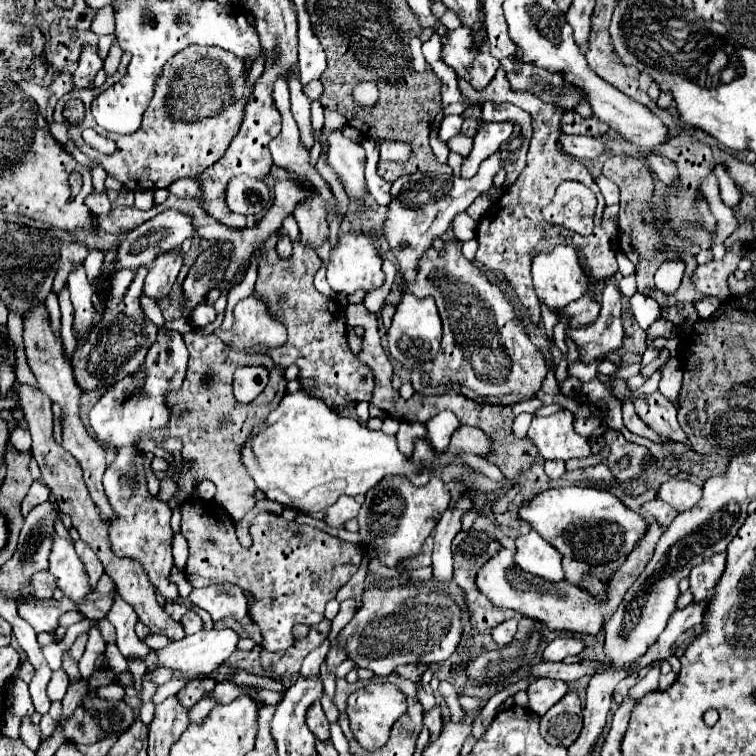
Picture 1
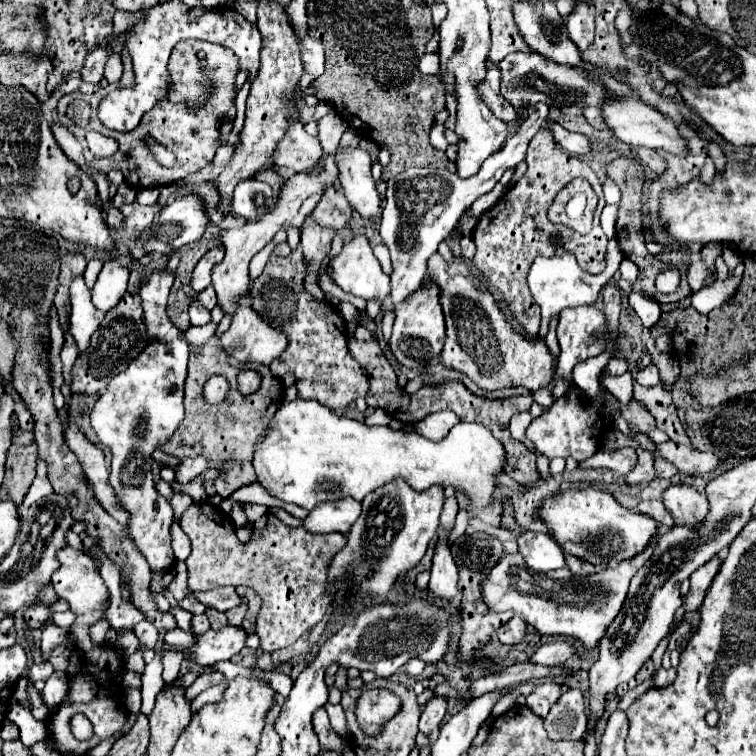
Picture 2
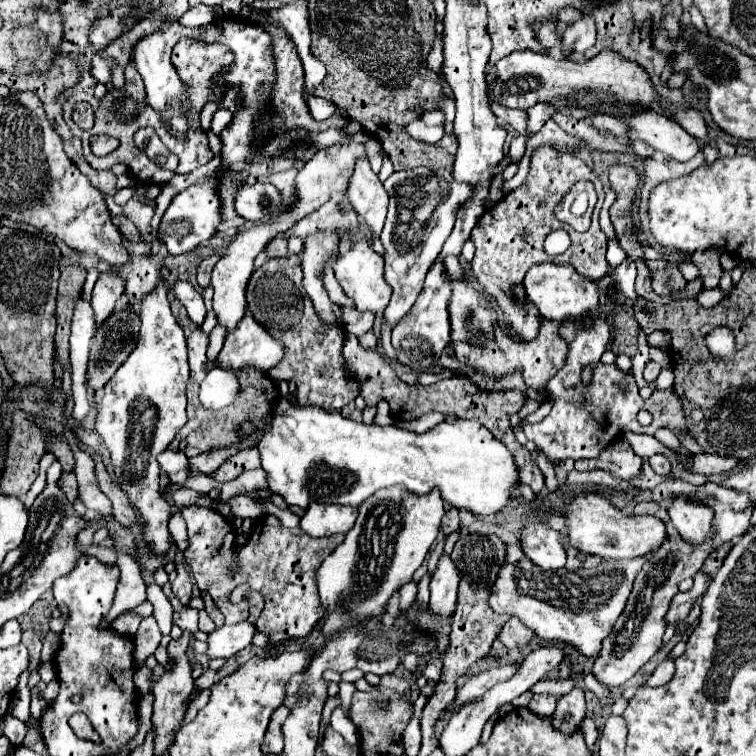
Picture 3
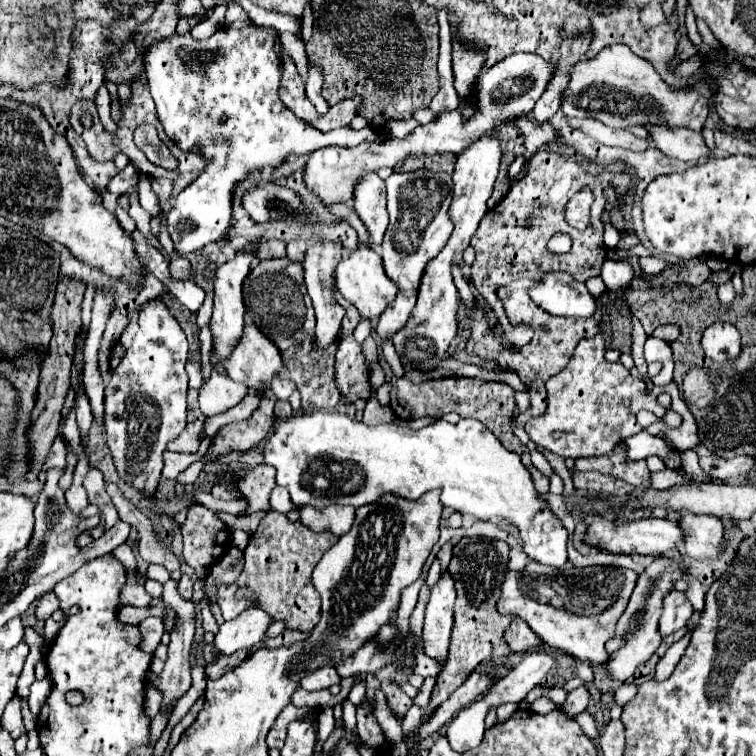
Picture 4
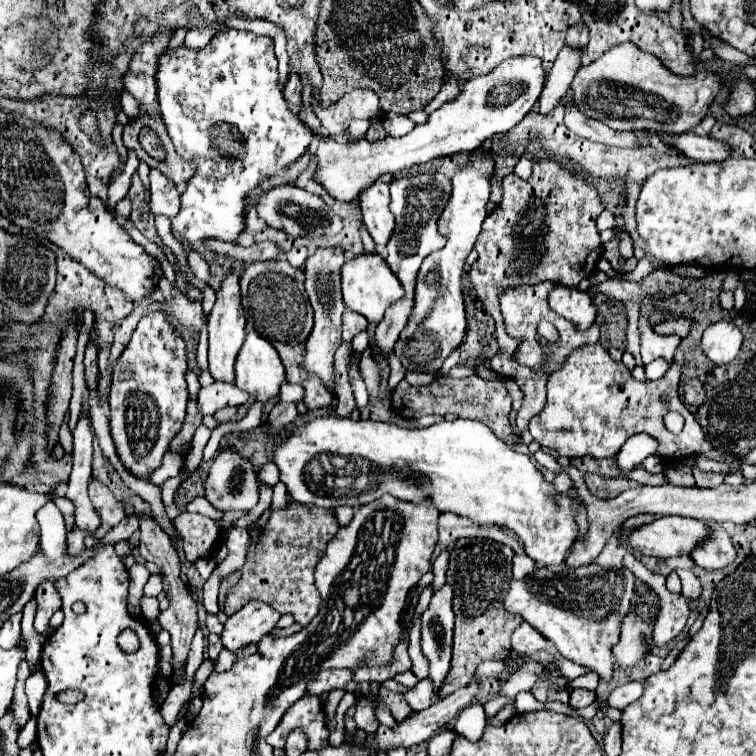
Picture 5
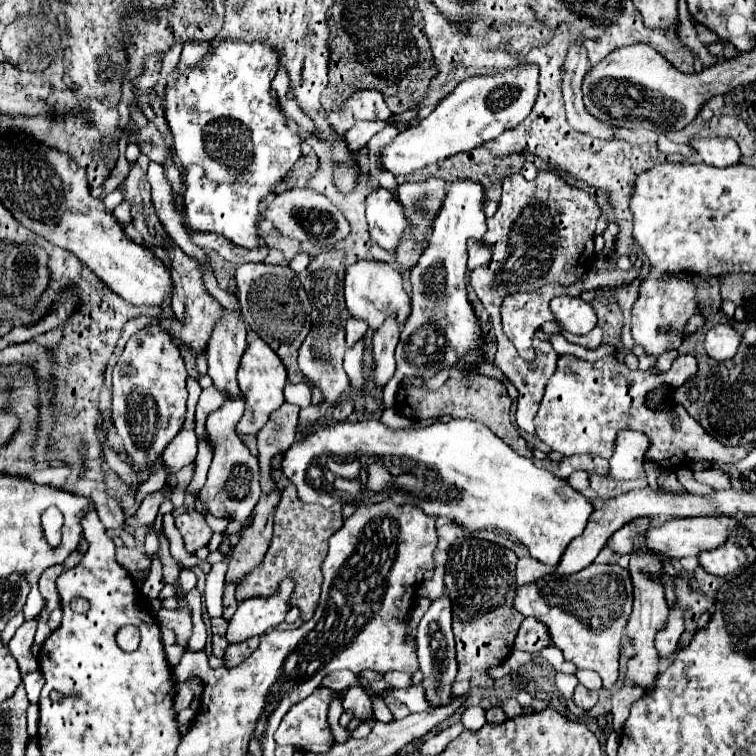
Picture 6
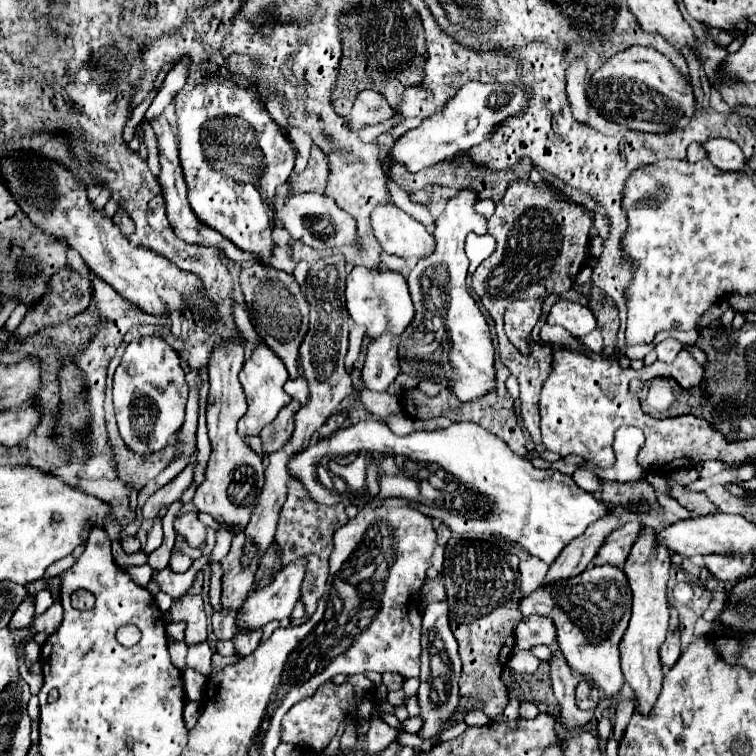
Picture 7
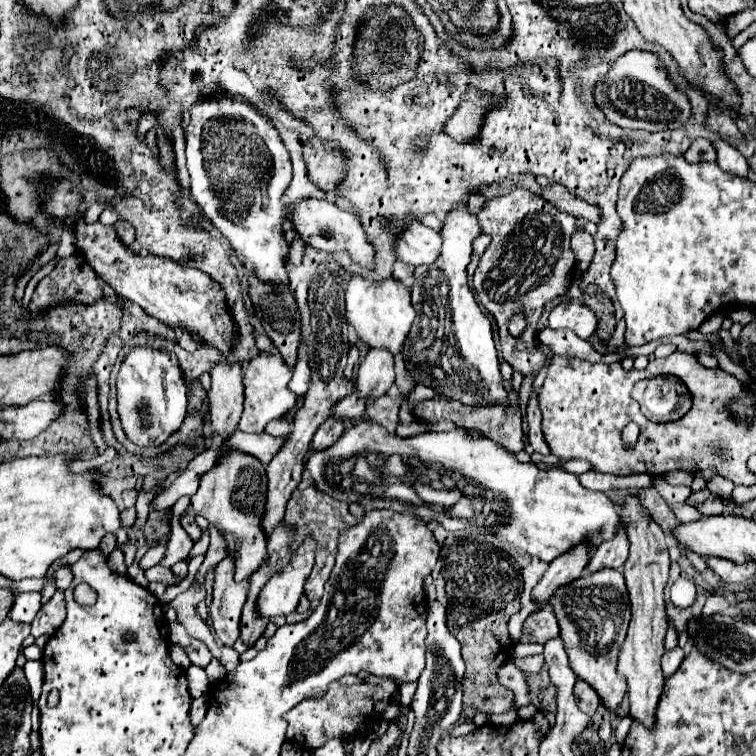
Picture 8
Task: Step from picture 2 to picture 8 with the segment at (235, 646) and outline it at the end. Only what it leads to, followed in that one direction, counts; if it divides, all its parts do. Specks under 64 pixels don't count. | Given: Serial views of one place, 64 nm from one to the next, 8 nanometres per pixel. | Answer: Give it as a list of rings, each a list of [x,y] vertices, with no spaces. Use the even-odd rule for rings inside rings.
[[[308,536],[296,550],[292,562],[280,574],[274,574],[272,580],[268,580],[258,598],[258,610],[262,616],[272,618],[278,614],[290,614],[298,608],[304,594],[304,584],[314,566],[316,544],[318,542]]]

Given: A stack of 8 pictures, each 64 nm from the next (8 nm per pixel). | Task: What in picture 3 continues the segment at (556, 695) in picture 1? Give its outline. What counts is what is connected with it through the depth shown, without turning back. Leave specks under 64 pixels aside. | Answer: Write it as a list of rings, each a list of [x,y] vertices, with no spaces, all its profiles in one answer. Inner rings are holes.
[[[534,694],[532,702],[530,702],[530,710],[536,712],[538,716],[552,716],[552,712],[556,710],[556,696],[552,694]]]

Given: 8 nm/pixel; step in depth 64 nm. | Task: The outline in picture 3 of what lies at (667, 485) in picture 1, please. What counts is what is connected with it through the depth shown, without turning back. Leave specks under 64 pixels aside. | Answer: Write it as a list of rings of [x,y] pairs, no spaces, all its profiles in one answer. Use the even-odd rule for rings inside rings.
[[[678,494],[674,496],[674,502],[668,508],[668,514],[674,528],[684,538],[684,542],[702,546],[704,542],[714,538],[716,526],[712,524],[714,520],[712,508],[704,508],[704,504],[692,504],[684,494]]]

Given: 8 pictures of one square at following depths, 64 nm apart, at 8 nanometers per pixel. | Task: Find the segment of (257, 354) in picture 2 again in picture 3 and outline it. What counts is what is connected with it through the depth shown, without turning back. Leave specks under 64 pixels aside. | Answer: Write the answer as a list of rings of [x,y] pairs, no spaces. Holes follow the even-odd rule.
[[[244,316],[236,332],[226,336],[218,360],[220,366],[230,372],[248,370],[248,366],[254,366],[256,370],[268,374],[270,368],[278,366],[282,360],[282,344],[272,340],[272,336],[268,336],[268,332],[252,320],[252,316]]]

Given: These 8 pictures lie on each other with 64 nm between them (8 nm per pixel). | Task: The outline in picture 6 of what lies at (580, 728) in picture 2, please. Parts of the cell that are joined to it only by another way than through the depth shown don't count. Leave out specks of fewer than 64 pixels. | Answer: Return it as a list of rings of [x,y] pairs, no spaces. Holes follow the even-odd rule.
[[[578,684],[574,690],[574,704],[582,710],[590,710],[594,704],[598,702],[598,696],[594,692],[590,692],[586,686]]]

